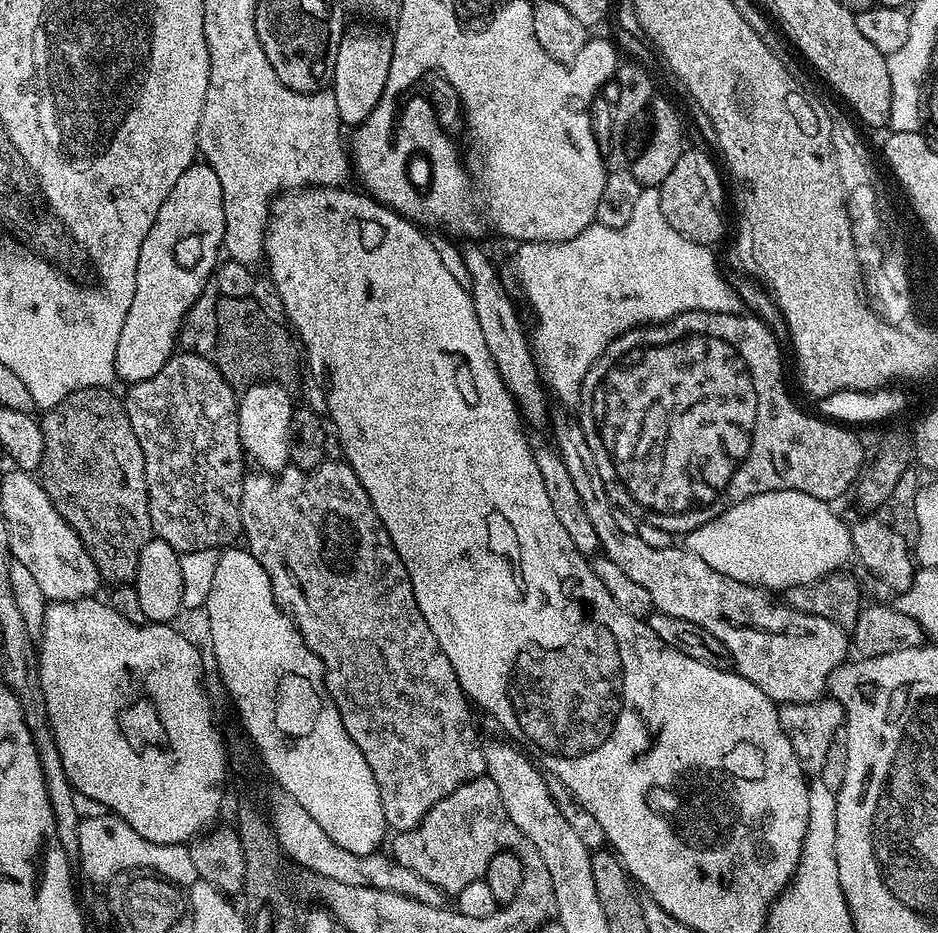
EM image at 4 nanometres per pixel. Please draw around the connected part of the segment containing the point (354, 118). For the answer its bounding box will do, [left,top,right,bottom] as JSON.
[330,22,394,126]

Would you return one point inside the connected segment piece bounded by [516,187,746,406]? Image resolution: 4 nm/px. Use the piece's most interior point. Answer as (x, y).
(585, 292)

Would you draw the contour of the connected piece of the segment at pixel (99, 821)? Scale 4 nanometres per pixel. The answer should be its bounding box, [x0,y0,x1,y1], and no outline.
[78,814,198,890]

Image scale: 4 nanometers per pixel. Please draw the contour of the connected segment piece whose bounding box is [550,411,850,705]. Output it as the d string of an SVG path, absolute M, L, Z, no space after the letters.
M553 411L551 428L554 447L562 462L566 462L566 474L570 474L574 490L578 490L582 510L586 510L594 534L598 534L599 551L620 567L630 582L646 586L655 611L686 618L686 622L694 622L694 626L714 634L732 655L736 675L754 682L777 705L805 704L825 695L830 674L850 656L850 636L845 629L826 618L794 610L779 599L772 600L771 591L718 574L689 548L655 549L642 542L635 531L622 530L616 520L618 508L606 494L606 486L602 486L602 474L598 474L579 419L571 420L566 413Z

